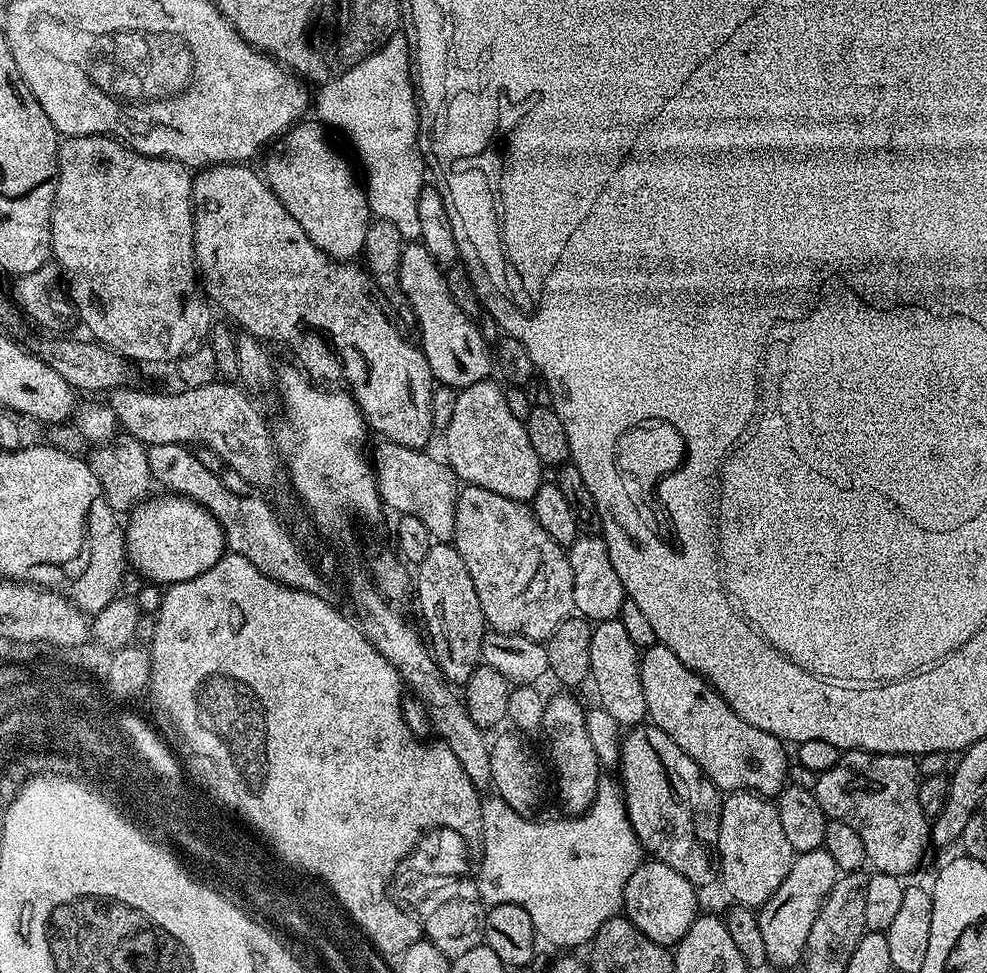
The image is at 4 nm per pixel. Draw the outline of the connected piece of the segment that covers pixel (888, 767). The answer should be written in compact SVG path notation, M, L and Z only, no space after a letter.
M848 750L830 770L816 777L815 794L829 820L850 826L862 838L865 858L877 872L908 878L924 860L924 851L930 848L930 820L918 802L918 764L913 757L899 756L897 752L857 752Z

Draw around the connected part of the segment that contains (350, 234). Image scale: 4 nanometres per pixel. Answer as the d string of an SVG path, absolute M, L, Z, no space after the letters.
M297 122L283 137L284 145L268 156L262 175L270 190L286 206L290 218L306 230L306 238L314 242L332 260L352 262L363 253L366 230L370 223L368 193L361 181L352 173L348 160L332 149L324 137L323 123Z

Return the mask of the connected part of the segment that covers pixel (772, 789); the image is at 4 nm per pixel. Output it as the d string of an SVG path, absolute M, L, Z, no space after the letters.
M659 642L651 648L643 649L640 658L642 674L642 690L646 694L647 719L661 728L694 762L704 771L711 784L721 793L755 792L765 798L779 797L789 783L790 756L784 753L785 741L774 734L766 734L766 730L758 730L758 726L750 726L721 698L715 688L707 680L691 672L683 662L665 644Z

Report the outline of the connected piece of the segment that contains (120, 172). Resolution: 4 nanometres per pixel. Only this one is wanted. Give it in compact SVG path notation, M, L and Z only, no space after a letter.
M69 136L58 144L58 179L56 181L56 205L52 207L52 254L51 259L59 264L66 277L68 299L78 320L88 327L91 339L105 344L133 362L145 360L148 364L160 364L163 360L179 361L185 352L209 335L213 327L213 309L203 291L198 287L196 243L194 242L194 214L192 213L193 173L176 160L162 156L143 156L127 144L110 136Z

